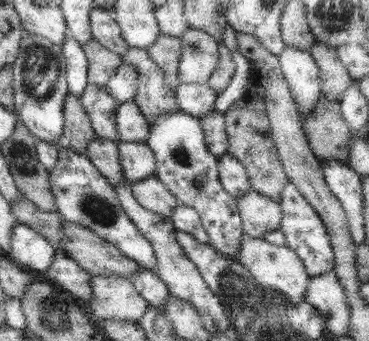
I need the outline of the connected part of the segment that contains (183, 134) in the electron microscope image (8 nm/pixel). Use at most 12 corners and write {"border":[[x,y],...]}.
{"border":[[201,117],[150,124],[157,179],[196,209],[209,244],[236,260],[237,199],[220,182]]}

